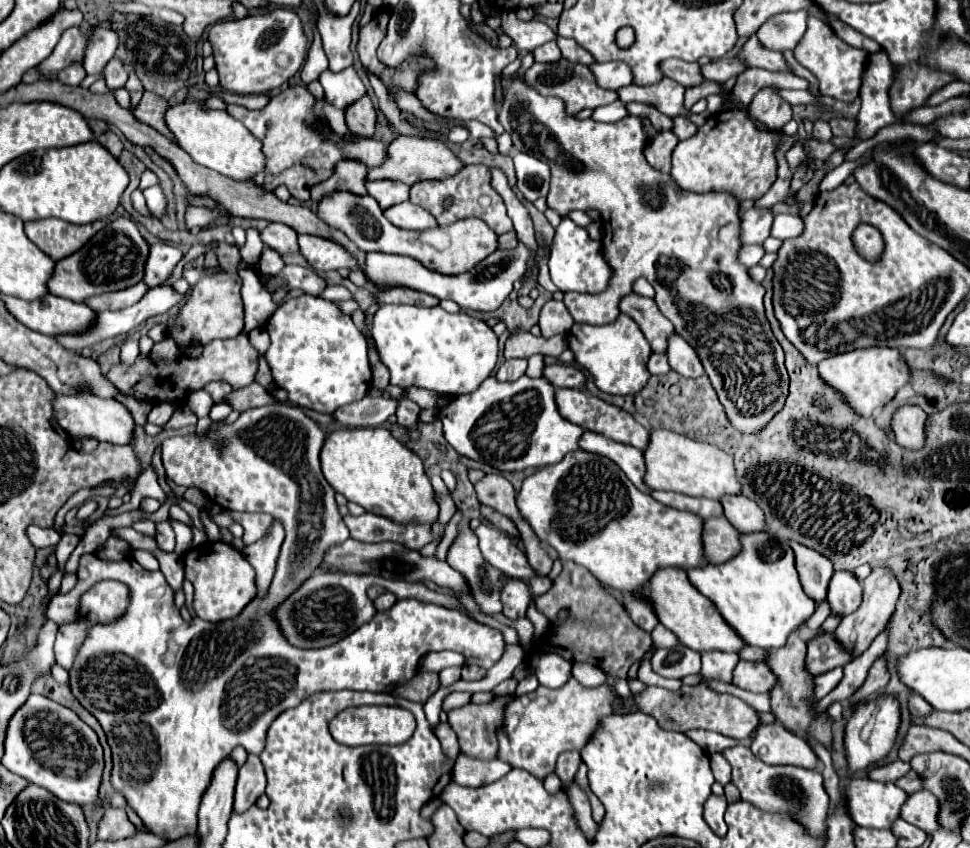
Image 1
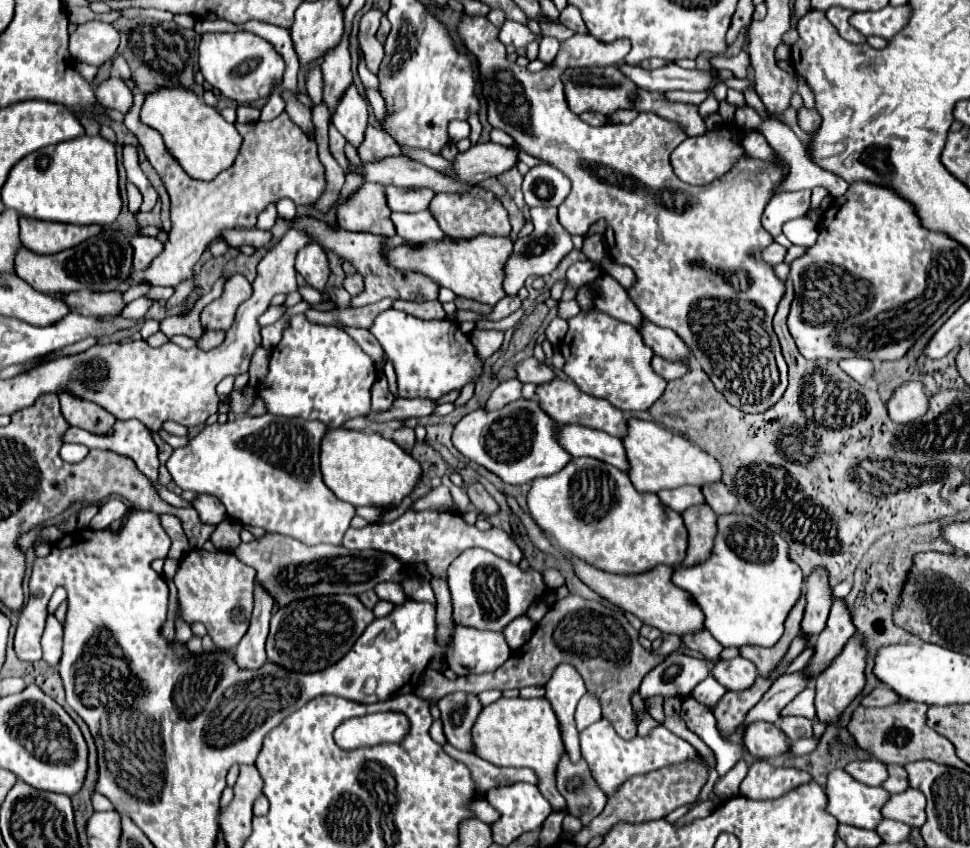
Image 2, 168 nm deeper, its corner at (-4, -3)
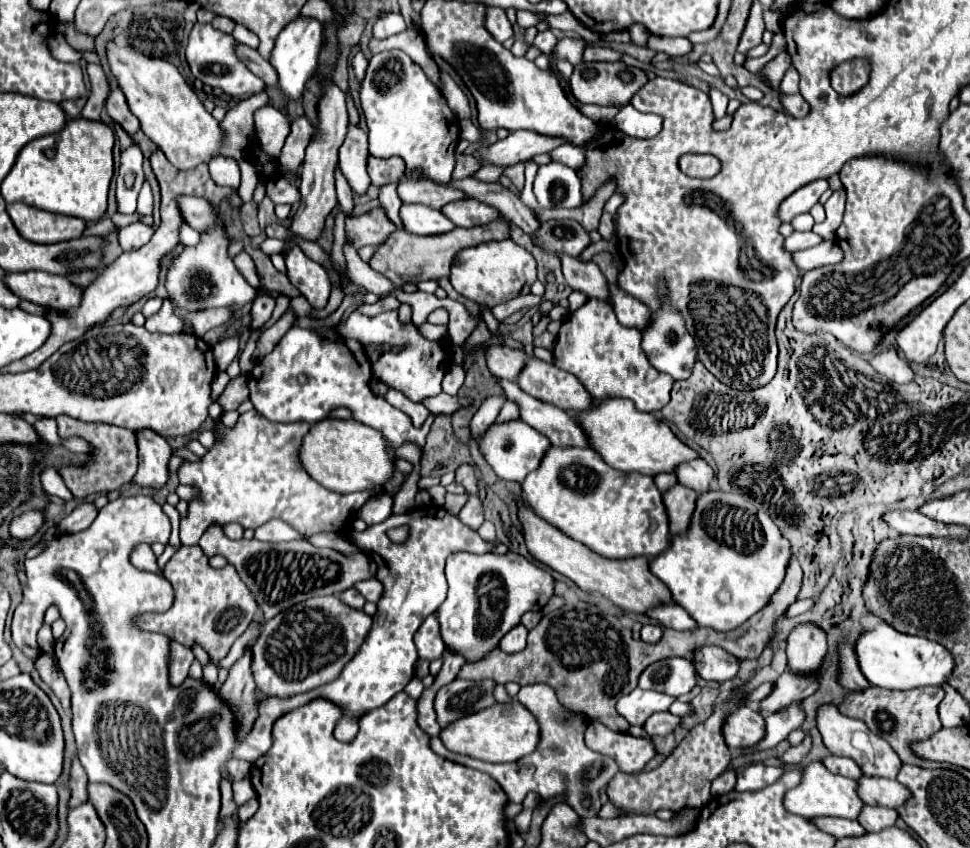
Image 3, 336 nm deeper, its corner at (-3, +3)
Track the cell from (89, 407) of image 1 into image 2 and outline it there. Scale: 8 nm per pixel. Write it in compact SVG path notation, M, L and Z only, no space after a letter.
M118 419L106 435L96 435L96 433L90 433L90 431L86 431L86 429L80 429L80 427L70 427L70 429L64 433L64 443L80 443L80 445L86 445L86 447L90 447L90 449L108 449L108 451L126 455L126 457L130 457L130 459L138 465L138 469L152 481L158 490L158 494L164 501L178 508L192 507L191 502L185 501L158 483L158 447L156 447L156 443L152 441L150 431L148 431L148 429L144 427L144 423L140 423L138 419L124 419L124 421Z

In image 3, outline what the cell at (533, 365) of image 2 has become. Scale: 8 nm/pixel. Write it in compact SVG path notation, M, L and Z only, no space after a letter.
M489 345L483 349L487 367L495 377L503 377L509 381L515 381L519 375L519 369L523 367L523 359L527 359L525 351L521 349L509 349L503 345Z

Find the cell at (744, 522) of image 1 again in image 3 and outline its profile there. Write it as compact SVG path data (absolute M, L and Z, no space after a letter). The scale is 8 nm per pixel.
M703 459L685 461L675 467L677 481L697 493L705 493L709 489L709 481L713 479L713 469Z

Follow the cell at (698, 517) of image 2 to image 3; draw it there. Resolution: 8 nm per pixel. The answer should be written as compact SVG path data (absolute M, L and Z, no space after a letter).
M673 485L663 493L663 505L669 517L669 531L671 535L683 533L691 523L691 509L695 509L697 493L683 485Z

